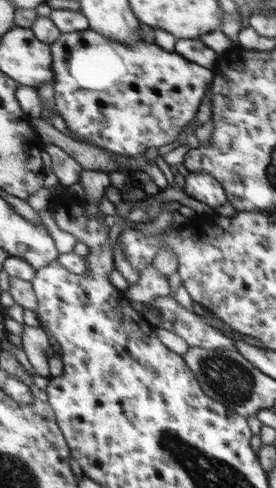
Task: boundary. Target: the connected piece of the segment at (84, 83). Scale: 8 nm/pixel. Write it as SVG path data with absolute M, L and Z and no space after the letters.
M92 29L64 33L52 48L55 58L54 70L56 71L54 100L60 116L64 118L69 129L77 136L86 138L90 143L95 143L110 152L128 156L129 158L145 155L148 152L148 148L152 148L152 146L159 148L160 146L166 146L166 144L172 144L172 142L178 142L178 138L185 131L186 126L198 116L198 112L202 108L202 102L204 102L204 98L208 94L208 88L212 88L212 84L215 81L214 70L210 70L210 68L201 66L196 62L191 62L184 55L178 54L177 52L166 51L156 43L148 44L144 41L140 43L122 43L110 39L110 36L106 38L106 35Z

